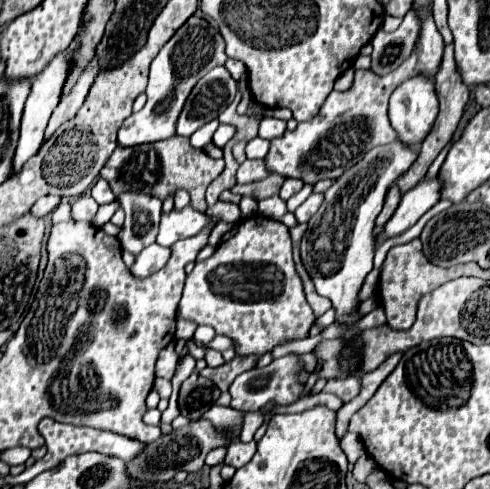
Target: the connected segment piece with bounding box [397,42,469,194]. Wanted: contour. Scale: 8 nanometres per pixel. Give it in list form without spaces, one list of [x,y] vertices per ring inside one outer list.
[[[453,42],[445,46],[445,54],[443,54],[443,62],[441,62],[441,68],[435,76],[435,90],[439,92],[439,116],[435,120],[435,126],[433,130],[427,134],[427,138],[421,142],[421,150],[419,150],[419,158],[415,160],[415,164],[407,170],[407,176],[399,176],[399,190],[401,194],[409,192],[411,188],[415,188],[415,184],[419,184],[427,172],[427,168],[431,166],[431,162],[437,158],[437,154],[445,148],[445,144],[451,140],[459,120],[461,120],[461,114],[465,110],[465,104],[469,100],[469,88],[463,84],[463,80],[459,80],[459,70],[455,70],[455,52],[453,52]]]

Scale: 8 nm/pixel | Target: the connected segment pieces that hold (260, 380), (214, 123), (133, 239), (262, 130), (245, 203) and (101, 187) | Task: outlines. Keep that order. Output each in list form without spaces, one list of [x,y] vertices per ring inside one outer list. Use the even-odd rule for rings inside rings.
[[[287,354],[283,358],[273,360],[269,366],[265,368],[253,368],[247,370],[243,374],[239,374],[235,378],[235,382],[231,384],[229,392],[231,392],[231,408],[241,410],[241,412],[255,412],[259,408],[263,408],[269,402],[281,404],[281,406],[289,406],[293,402],[297,402],[301,396],[311,396],[313,392],[305,392],[307,386],[299,380],[299,374],[305,372],[305,366],[301,362],[299,354]]]
[[[217,118],[211,120],[211,122],[207,122],[207,124],[203,124],[203,128],[199,128],[199,130],[191,136],[191,144],[193,144],[195,148],[205,148],[207,144],[211,144],[217,126],[219,126],[219,120],[217,120]]]
[[[125,192],[119,196],[119,202],[125,210],[125,224],[117,238],[127,252],[137,256],[145,246],[153,244],[157,238],[161,200],[147,194]]]
[[[263,118],[259,124],[259,136],[273,140],[275,136],[283,134],[287,130],[287,122],[279,120],[279,118]]]
[[[250,196],[242,197],[239,206],[242,218],[247,218],[249,216],[252,216],[253,214],[256,214],[258,211],[257,200],[255,200],[255,198],[251,198]]]
[[[99,178],[99,180],[93,184],[93,188],[91,188],[91,196],[93,196],[99,204],[107,204],[107,202],[115,200],[115,194],[111,192],[107,180],[103,180],[103,178]]]

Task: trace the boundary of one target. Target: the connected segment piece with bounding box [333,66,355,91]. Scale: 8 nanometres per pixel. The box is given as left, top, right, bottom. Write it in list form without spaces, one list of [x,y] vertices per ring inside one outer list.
[[[352,66],[349,67],[339,78],[337,78],[333,89],[337,91],[347,90],[353,82],[354,74],[355,69]]]

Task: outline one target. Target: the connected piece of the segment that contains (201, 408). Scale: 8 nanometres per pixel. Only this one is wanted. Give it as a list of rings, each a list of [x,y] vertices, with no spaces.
[[[193,372],[179,390],[179,408],[181,414],[187,418],[199,418],[203,412],[207,412],[219,398],[219,388],[203,378],[201,374]]]

